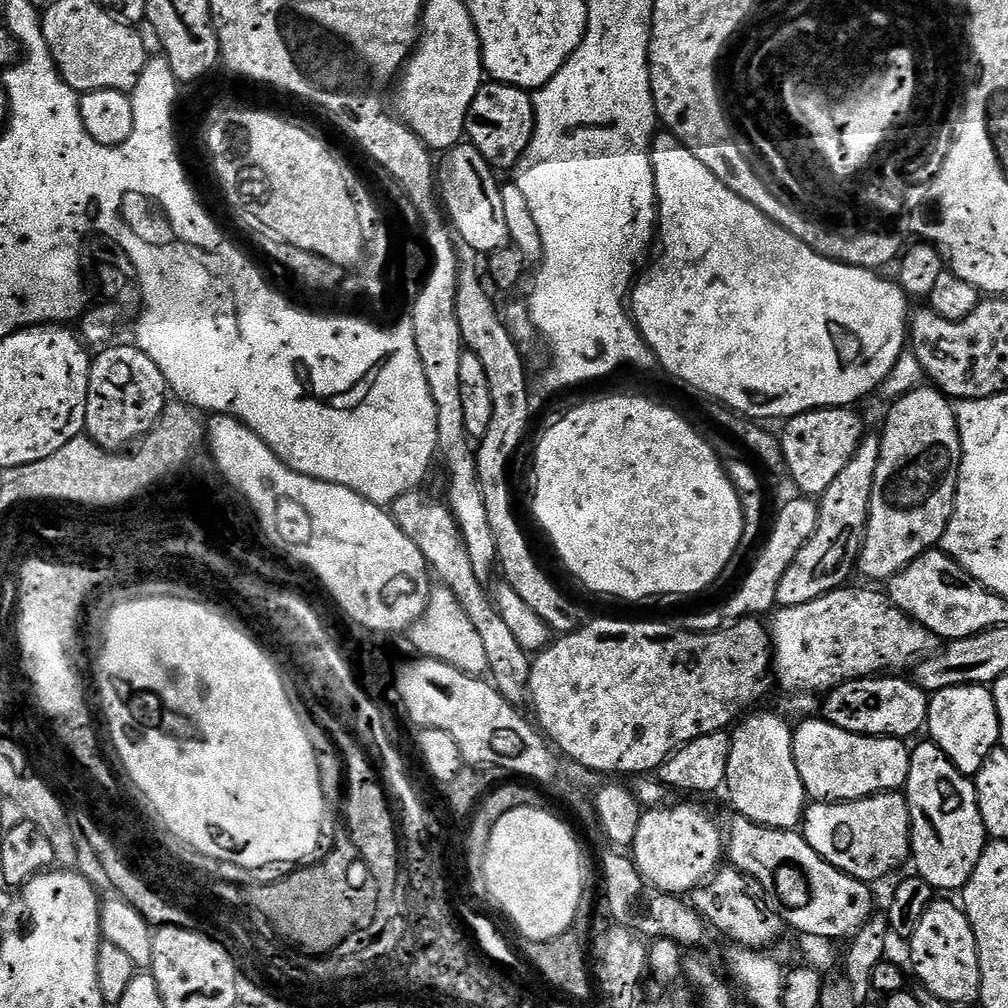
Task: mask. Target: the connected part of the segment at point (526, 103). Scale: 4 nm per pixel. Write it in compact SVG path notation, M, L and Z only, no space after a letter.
M485 82L481 84L470 110L466 114L464 134L467 143L476 147L478 154L494 170L515 169L532 141L536 129L536 105L533 97L523 88L512 84Z

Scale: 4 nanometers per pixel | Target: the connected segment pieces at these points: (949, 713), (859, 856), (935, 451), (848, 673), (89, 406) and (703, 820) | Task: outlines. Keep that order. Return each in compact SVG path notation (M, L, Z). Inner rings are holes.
M963 684L933 693L929 699L927 720L926 730L931 734L931 741L954 762L960 773L969 778L981 768L986 754L999 745L997 704L987 685Z
M903 791L875 792L861 800L837 804L812 802L804 809L802 834L810 846L830 866L853 876L855 880L873 882L891 874L909 859L912 850L912 823L908 798Z
M921 386L911 388L905 396L895 397L891 404L892 409L884 420L884 432L879 433L880 457L870 494L868 534L860 547L858 561L859 575L864 575L868 582L891 580L906 566L910 566L914 558L923 552L933 551L939 545L952 517L958 490L962 446L953 401L935 386Z
M872 586L852 587L836 588L833 592L827 592L824 596L814 598L814 602L806 602L802 606L780 608L771 617L774 680L775 683L776 680L780 683L782 691L796 692L795 694L827 694L839 684L851 680L867 680L889 670L900 670L896 668L904 668L907 664L916 666L929 656L937 655L938 637L926 630L926 626L911 620L888 595L883 591L875 592L872 589L875 587Z
M120 344L117 348L108 346L95 353L86 398L84 432L100 448L114 453L147 436L170 400L170 389L166 378L162 378L162 370L150 362L143 350L128 344Z
M671 804L647 809L641 815L630 855L644 879L659 892L688 894L721 867L726 840L721 825L716 825L715 818L702 805Z

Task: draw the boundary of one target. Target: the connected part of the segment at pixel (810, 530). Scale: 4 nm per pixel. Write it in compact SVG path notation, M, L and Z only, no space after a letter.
M796 499L800 500L786 501L781 506L776 521L773 524L771 521L770 531L760 551L756 553L756 558L752 561L752 568L740 587L721 603L724 604L721 608L712 608L709 612L700 612L697 616L690 617L686 624L691 631L715 632L723 629L726 622L735 622L741 618L760 618L765 615L763 612L771 613L777 607L778 582L782 582L782 574L786 574L790 562L798 558L798 550L802 550L802 546L806 546L806 542L814 534L820 513L815 499Z

